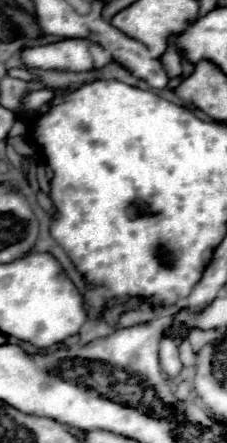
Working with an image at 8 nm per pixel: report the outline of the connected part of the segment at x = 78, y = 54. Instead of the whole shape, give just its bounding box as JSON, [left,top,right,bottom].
[23,40,111,72]

